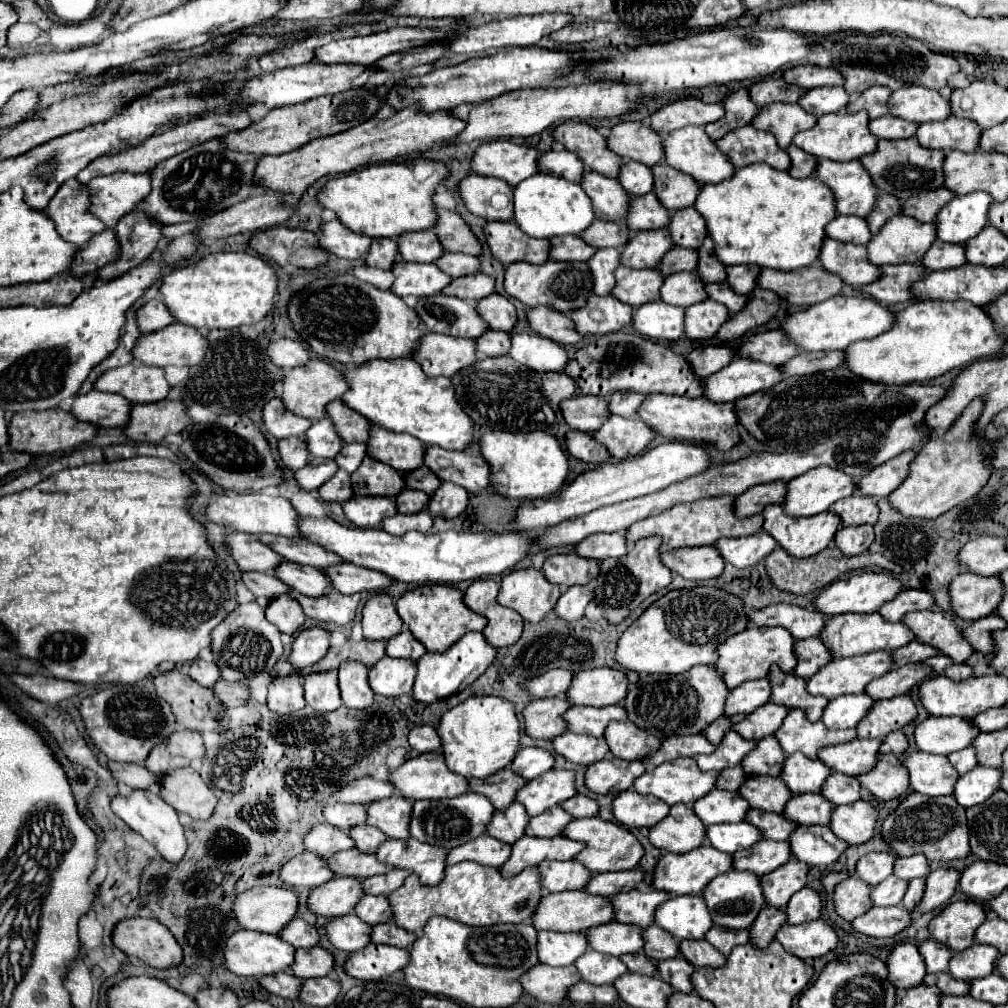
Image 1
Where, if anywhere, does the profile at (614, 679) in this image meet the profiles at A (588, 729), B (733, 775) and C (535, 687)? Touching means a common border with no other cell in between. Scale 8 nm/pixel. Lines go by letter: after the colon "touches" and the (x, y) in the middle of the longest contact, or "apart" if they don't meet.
A: touches (614, 702)
B: apart
C: touches (568, 684)

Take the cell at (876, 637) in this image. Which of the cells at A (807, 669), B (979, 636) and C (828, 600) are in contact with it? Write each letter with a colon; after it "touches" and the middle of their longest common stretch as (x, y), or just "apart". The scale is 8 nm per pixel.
A: touches (825, 646)
B: apart
C: touches (852, 613)

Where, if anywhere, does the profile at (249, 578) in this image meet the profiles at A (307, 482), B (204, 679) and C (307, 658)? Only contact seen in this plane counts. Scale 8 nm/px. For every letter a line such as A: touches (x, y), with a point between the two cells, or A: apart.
A: apart
B: apart
C: apart

